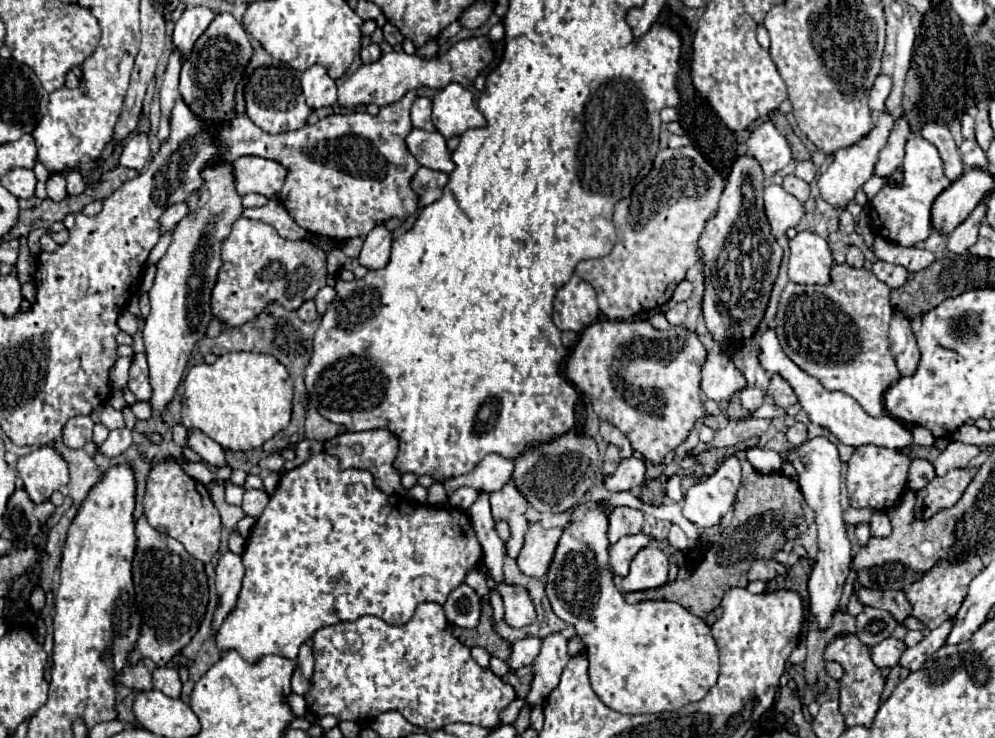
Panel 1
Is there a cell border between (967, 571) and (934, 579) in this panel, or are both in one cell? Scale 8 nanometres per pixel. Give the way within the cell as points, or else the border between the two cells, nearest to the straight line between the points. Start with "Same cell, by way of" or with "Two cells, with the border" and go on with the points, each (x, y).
Same cell, by way of (949, 576)

